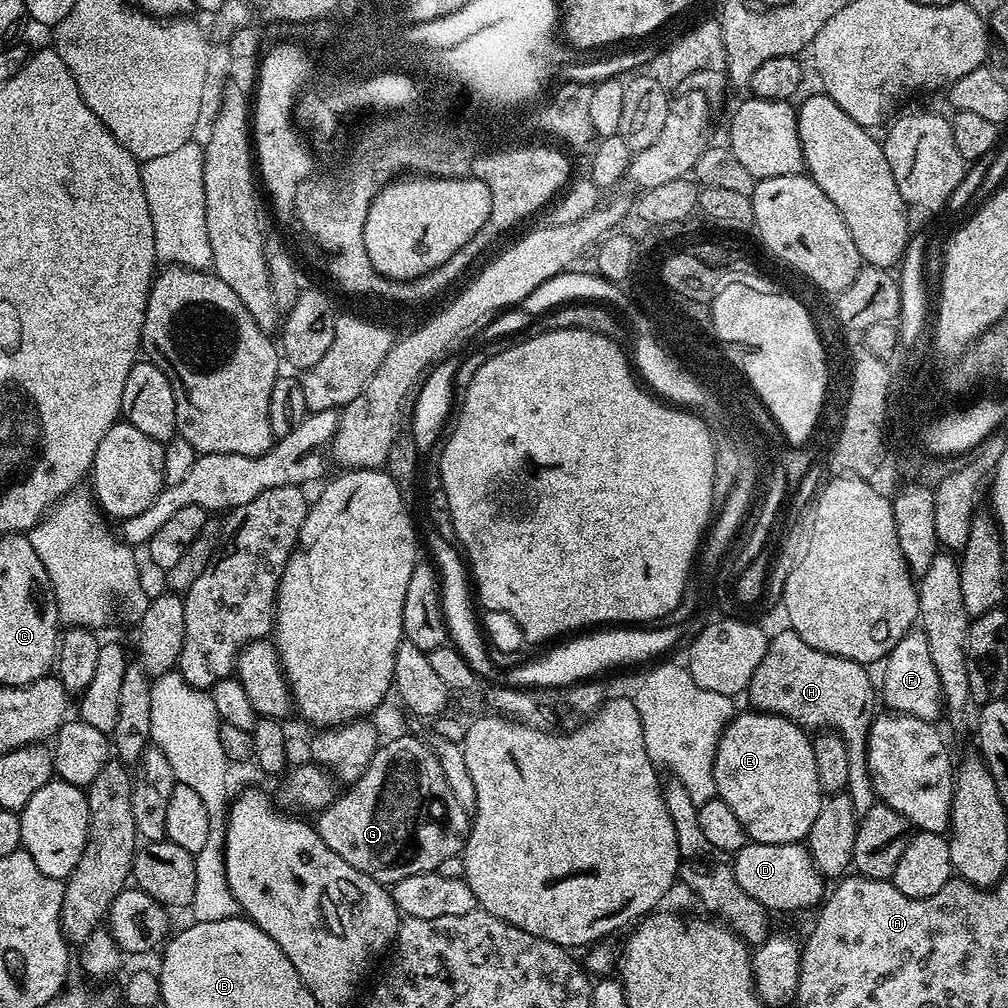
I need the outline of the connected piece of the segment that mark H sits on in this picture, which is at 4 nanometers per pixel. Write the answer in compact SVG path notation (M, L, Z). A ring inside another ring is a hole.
M791 630L773 635L768 649L754 670L746 689L746 697L757 712L785 716L805 730L831 730L844 739L850 758L850 774L846 795L854 802L857 817L864 816L878 797L868 769L868 732L878 715L878 690L870 682L865 665L857 660L835 656L818 650Z

